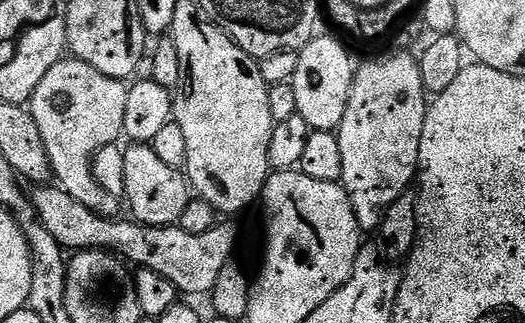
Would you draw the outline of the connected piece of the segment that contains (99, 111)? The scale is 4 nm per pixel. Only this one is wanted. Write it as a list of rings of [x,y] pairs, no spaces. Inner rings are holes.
[[[64,59],[47,72],[45,79],[41,79],[29,102],[58,188],[102,217],[118,218],[121,201],[97,183],[91,164],[96,151],[116,144],[123,137],[127,91],[124,82],[101,75],[97,67],[89,67],[84,61]]]

